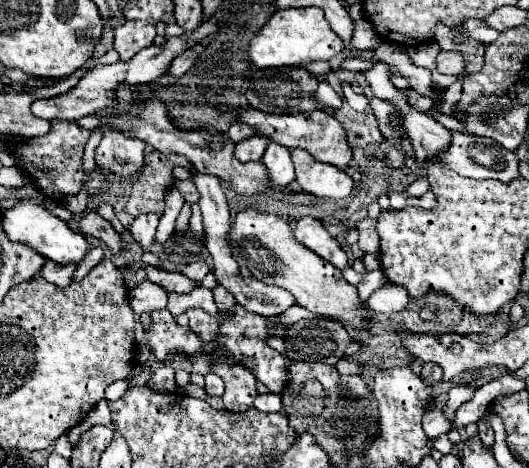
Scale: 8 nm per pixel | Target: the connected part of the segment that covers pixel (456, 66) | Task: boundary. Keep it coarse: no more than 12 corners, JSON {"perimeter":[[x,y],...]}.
{"perimeter":[[442,51],[436,69],[446,75],[464,71],[462,53]]}

